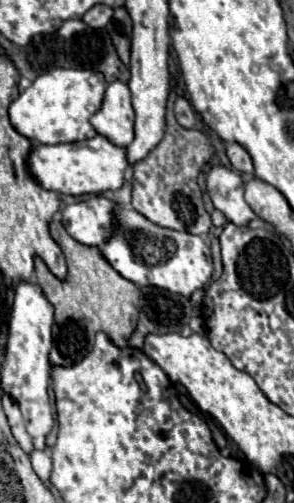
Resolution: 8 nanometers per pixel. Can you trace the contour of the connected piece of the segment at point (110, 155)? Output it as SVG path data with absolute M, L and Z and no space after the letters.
M93 136L89 140L71 144L33 144L27 156L27 168L33 180L45 190L59 194L99 194L105 190L117 190L123 184L123 170L129 166L125 158L125 148L113 146L105 136Z

